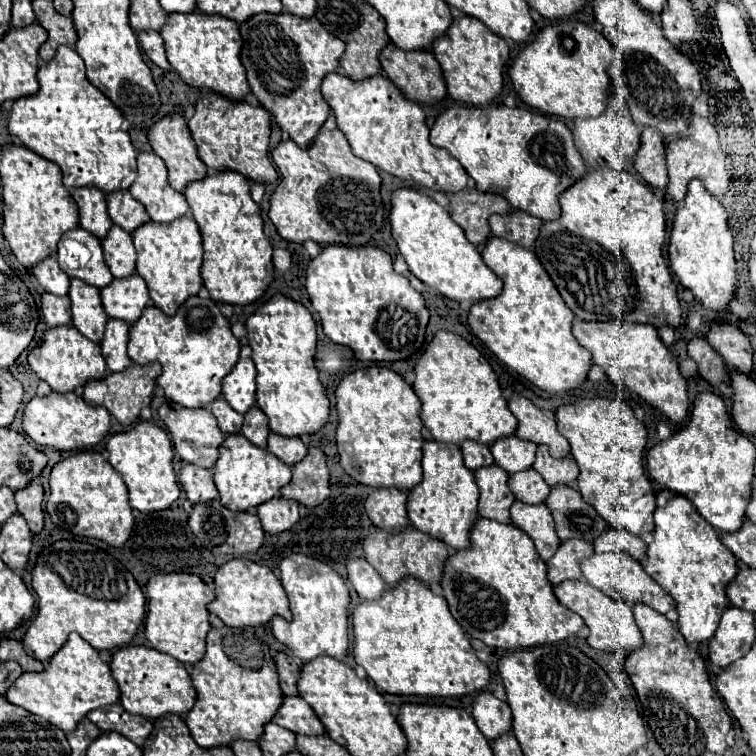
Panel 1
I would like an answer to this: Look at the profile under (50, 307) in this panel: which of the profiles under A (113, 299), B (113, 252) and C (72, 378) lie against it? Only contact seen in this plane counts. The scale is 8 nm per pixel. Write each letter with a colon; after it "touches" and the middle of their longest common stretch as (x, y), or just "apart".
A: apart
B: apart
C: touches (59, 325)

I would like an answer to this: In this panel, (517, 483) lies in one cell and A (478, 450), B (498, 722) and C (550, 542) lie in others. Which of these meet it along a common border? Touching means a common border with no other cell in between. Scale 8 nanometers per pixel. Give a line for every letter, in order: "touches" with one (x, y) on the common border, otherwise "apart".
A: apart
B: apart
C: touches (529, 503)

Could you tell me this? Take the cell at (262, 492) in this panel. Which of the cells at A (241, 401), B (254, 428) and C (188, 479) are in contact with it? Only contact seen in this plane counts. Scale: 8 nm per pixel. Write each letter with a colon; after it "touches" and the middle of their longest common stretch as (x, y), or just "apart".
A: apart
B: touches (251, 441)
C: touches (214, 483)

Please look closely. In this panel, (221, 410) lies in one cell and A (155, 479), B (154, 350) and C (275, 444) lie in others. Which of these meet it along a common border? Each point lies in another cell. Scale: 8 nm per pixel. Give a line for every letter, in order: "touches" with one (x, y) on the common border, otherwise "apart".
A: apart
B: touches (212, 400)
C: apart

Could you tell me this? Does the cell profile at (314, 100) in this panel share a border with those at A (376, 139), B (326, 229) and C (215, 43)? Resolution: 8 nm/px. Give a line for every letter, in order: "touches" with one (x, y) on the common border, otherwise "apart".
A: touches (321, 90)
B: touches (312, 142)
C: touches (240, 58)

